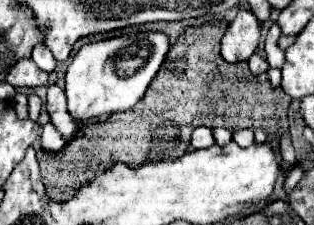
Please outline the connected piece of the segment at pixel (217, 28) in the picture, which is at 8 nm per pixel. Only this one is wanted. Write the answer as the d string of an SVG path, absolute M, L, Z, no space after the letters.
M225 19L189 27L173 43L163 67L137 107L113 113L103 123L83 127L83 131L77 131L57 153L39 149L37 159L49 199L71 199L77 195L79 187L91 183L115 163L137 167L149 159L179 159L189 147L193 129L201 125L209 129L225 127L231 131L263 127L269 131L271 139L279 141L281 133L289 127L287 109L291 99L281 87L271 87L265 73L253 75L247 63L225 63L219 51L225 29Z

